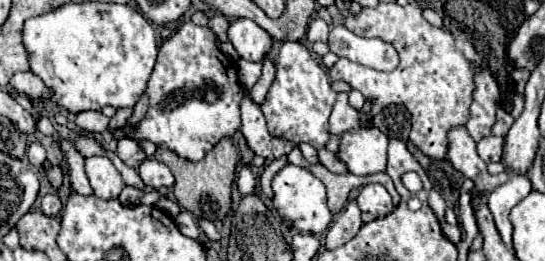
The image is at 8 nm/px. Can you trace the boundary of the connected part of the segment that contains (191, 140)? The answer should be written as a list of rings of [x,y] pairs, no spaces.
[[[183,23],[159,47],[159,57],[147,83],[149,109],[135,125],[113,129],[115,139],[131,137],[135,141],[151,141],[159,147],[175,151],[179,157],[199,161],[223,137],[231,137],[241,129],[239,101],[245,91],[237,81],[237,67],[217,47],[209,27]]]

